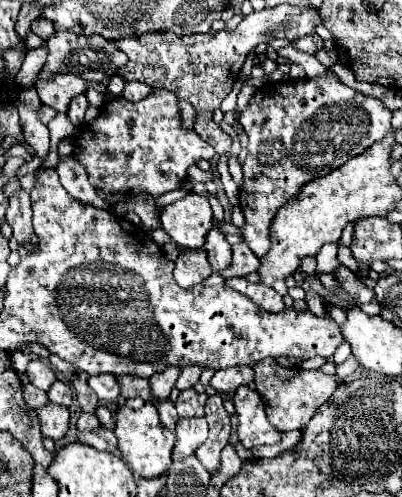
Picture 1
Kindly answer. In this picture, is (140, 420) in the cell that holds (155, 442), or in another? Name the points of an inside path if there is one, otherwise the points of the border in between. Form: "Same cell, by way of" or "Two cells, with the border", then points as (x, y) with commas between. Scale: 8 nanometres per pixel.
Same cell, by way of (140, 439)

